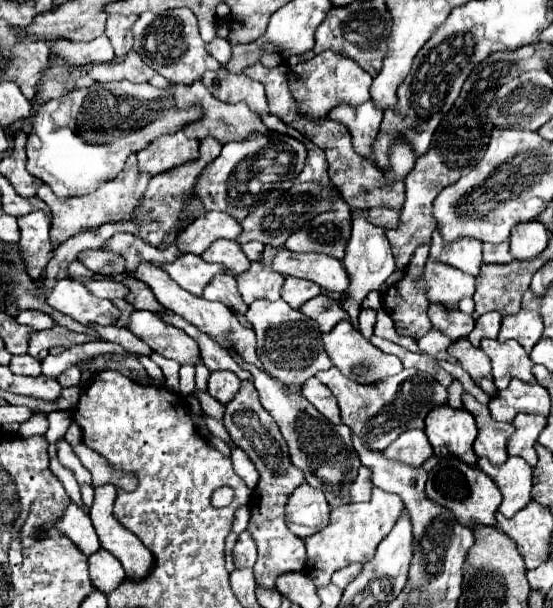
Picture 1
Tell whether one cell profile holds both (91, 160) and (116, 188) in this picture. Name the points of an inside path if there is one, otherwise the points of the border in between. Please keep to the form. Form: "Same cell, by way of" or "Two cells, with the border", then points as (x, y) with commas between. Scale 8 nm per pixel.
Two cells, with the border (44, 184), (47, 184), (53, 190), (53, 193), (59, 197), (88, 195), (102, 187), (103, 183), (117, 177), (124, 169), (128, 158), (135, 156)

